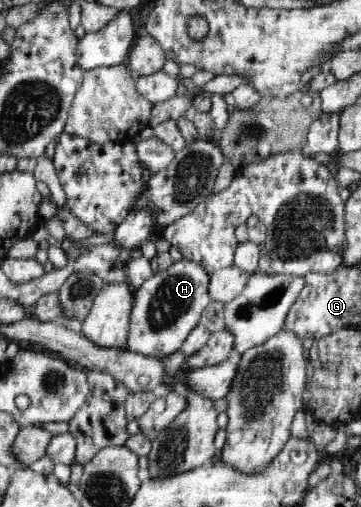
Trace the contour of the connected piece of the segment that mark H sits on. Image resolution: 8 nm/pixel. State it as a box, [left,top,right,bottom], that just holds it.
[127,258,212,359]

